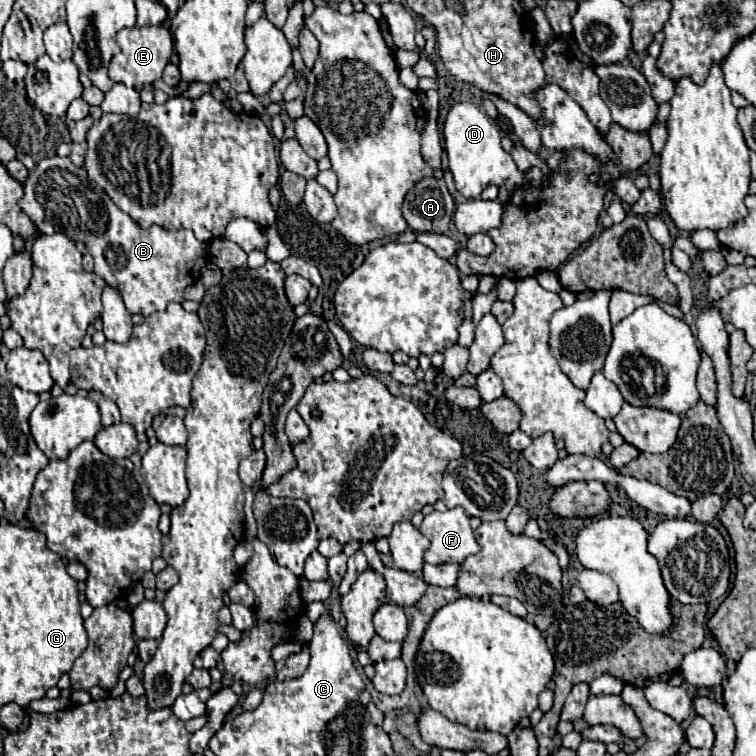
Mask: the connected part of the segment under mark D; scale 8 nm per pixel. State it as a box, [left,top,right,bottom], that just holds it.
[443,103,521,199]

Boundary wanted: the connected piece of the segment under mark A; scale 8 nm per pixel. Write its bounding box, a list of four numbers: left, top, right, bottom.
[403,177,455,233]

